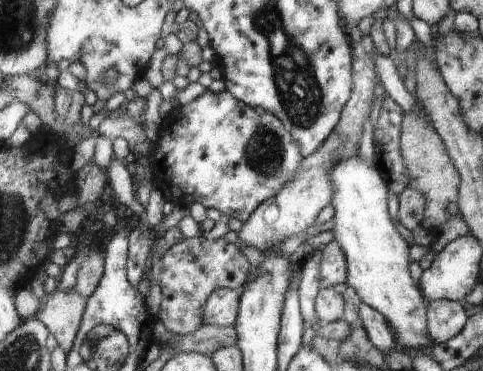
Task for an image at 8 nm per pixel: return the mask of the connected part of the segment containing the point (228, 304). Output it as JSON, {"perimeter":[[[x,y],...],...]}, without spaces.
{"perimeter":[[[216,290],[204,308],[204,319],[210,325],[233,326],[238,321],[240,300],[241,296],[237,290]]]}

